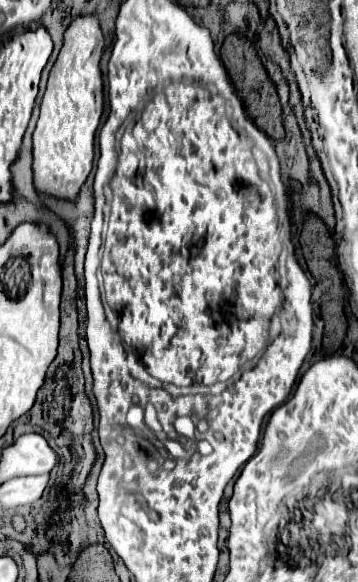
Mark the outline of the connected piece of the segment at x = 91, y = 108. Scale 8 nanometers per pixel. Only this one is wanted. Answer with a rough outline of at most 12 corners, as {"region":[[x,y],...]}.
{"region":[[78,16],[34,130],[34,188],[76,200],[102,116],[104,36]]}

